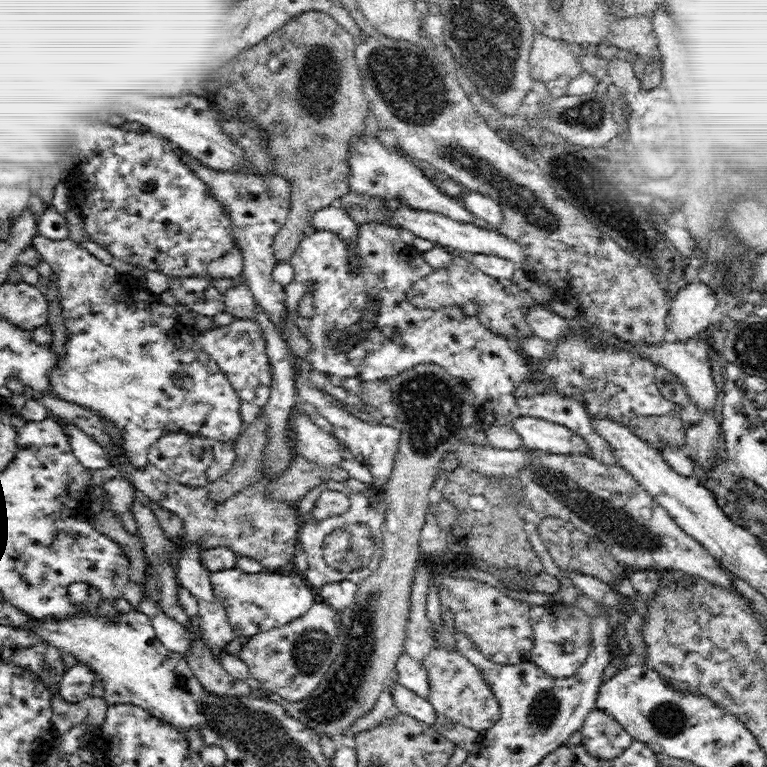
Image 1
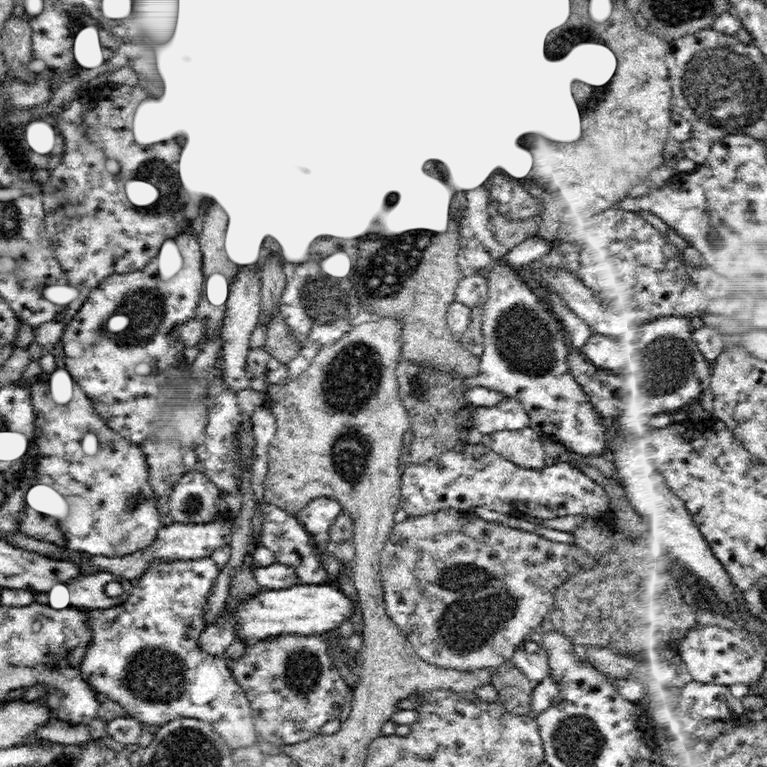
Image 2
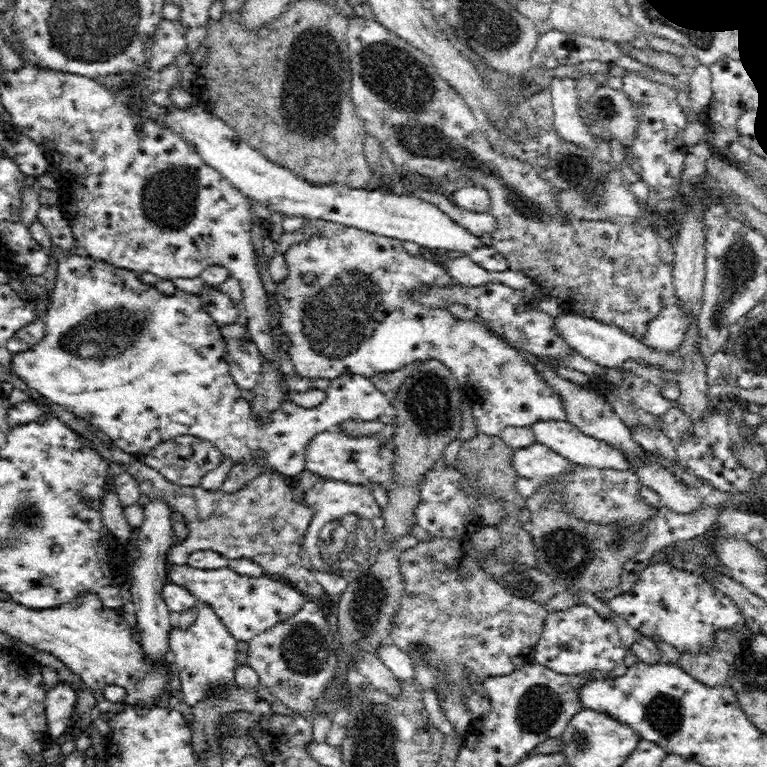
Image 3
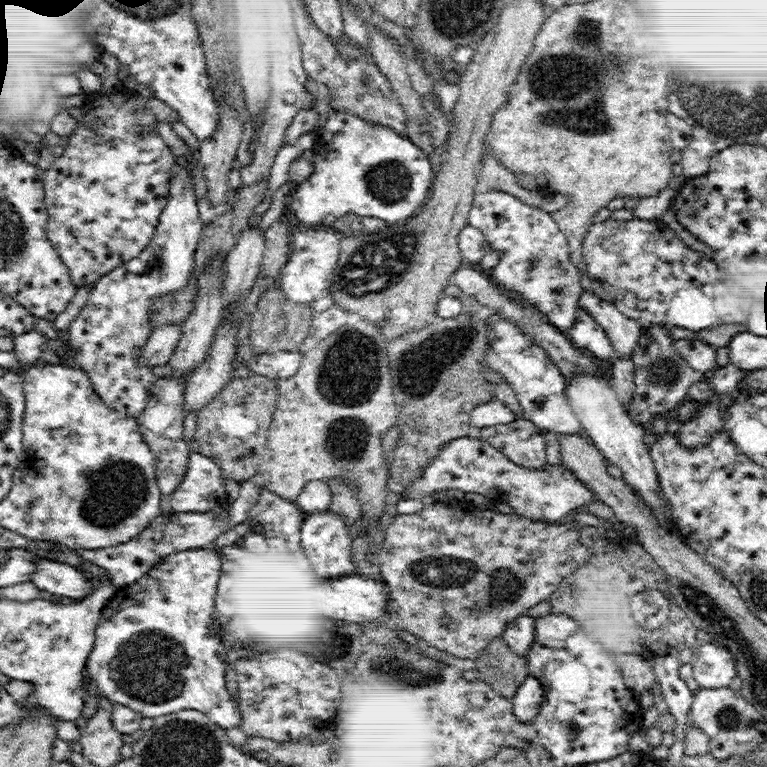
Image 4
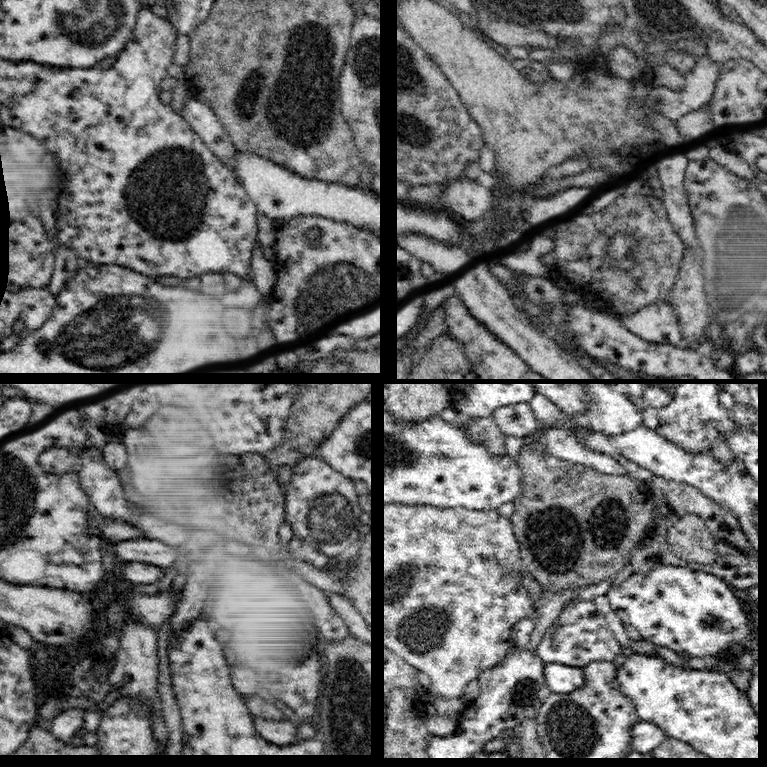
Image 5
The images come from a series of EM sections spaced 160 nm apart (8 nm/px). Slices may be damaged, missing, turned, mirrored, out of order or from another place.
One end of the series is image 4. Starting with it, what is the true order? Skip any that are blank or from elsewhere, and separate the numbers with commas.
4, 2, 5, 3, 1

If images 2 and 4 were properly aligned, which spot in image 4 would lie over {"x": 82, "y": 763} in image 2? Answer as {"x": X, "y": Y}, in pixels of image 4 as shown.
{"x": 80, "y": 756}

